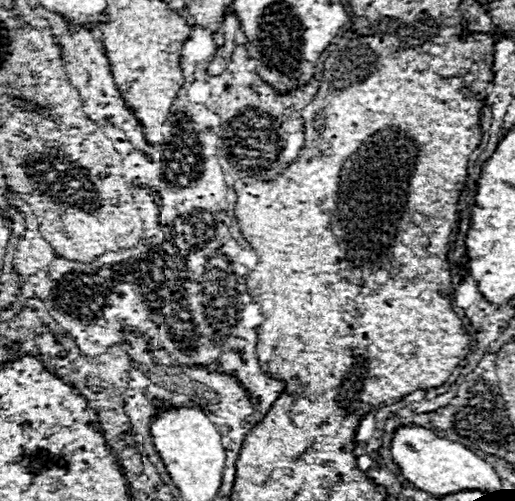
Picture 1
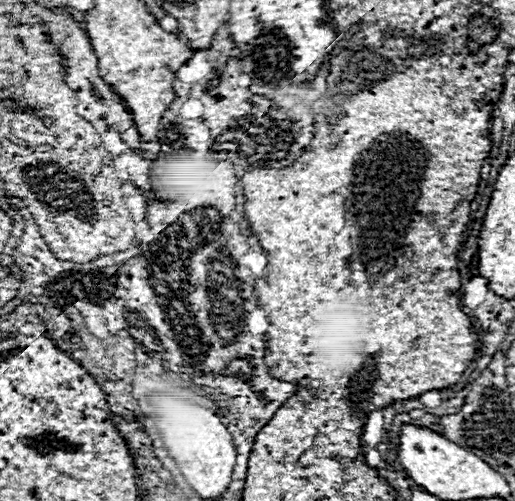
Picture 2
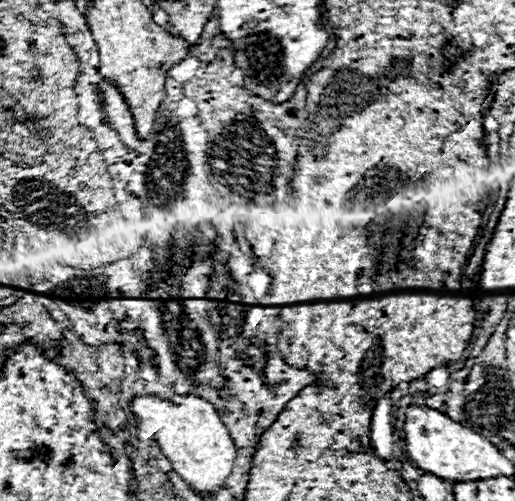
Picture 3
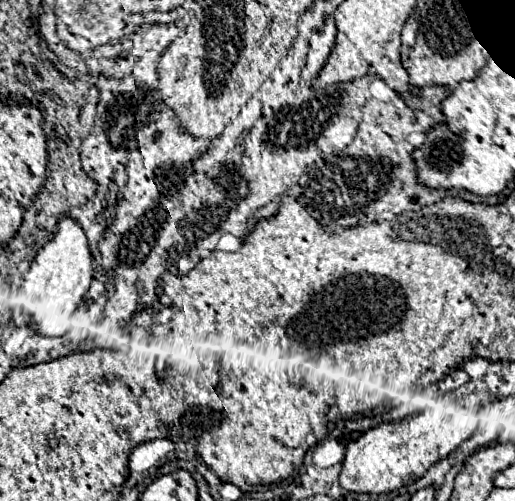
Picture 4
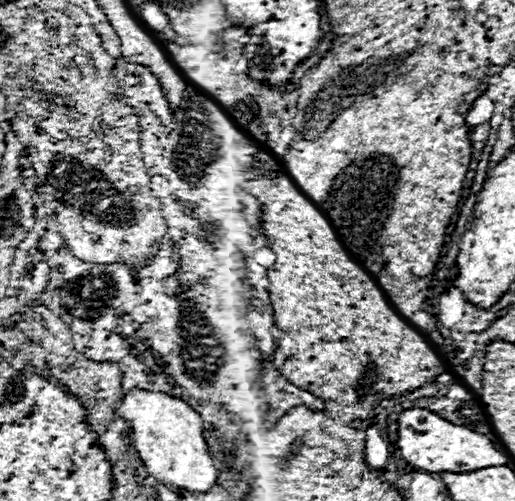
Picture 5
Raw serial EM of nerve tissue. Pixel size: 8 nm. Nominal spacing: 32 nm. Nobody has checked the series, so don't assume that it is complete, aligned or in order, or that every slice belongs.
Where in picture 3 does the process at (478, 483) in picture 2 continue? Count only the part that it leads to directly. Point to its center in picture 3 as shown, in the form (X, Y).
(436, 444)

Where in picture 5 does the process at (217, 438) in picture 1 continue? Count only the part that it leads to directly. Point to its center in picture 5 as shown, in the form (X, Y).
(168, 437)

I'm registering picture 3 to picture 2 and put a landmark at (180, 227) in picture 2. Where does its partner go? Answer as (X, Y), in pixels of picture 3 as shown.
(174, 244)

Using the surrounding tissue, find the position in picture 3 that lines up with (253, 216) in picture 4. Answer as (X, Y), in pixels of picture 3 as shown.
(242, 242)

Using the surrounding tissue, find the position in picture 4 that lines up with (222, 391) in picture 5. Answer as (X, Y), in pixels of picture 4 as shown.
(118, 284)

